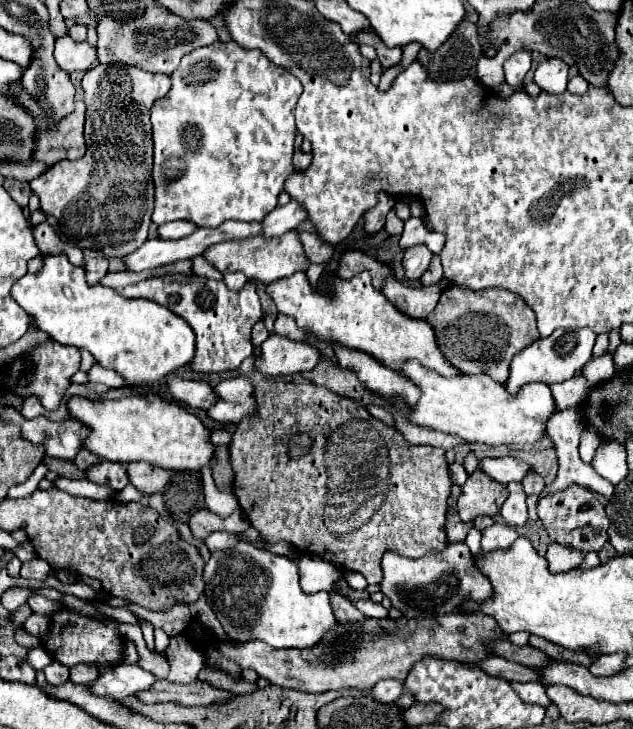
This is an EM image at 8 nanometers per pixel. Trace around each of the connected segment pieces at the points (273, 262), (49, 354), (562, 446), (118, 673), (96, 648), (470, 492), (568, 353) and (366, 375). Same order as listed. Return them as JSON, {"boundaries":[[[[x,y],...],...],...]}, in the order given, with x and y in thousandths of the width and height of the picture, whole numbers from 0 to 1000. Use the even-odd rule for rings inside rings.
{"boundaries":[[[[452,318],[439,326],[414,326],[414,324],[398,324],[392,329],[363,329],[363,332],[351,332],[341,335],[335,340],[329,340],[319,354],[338,365],[344,373],[360,376],[360,373],[385,373],[392,384],[404,381],[417,390],[427,390],[445,379],[458,379],[471,370],[483,370],[490,365],[487,354],[480,351],[480,343],[471,332],[468,318]]],[[[79,466],[79,469],[73,469],[73,472],[60,472],[47,488],[28,491],[28,494],[16,502],[16,510],[13,510],[16,516],[13,516],[13,521],[9,521],[9,532],[19,535],[19,538],[25,538],[25,540],[35,543],[35,546],[60,543],[60,546],[66,549],[70,560],[88,562],[92,554],[95,554],[95,549],[98,549],[101,535],[111,529],[111,527],[107,527],[111,516],[114,516],[123,505],[126,505],[126,480],[117,477],[117,475],[101,475],[101,472],[92,472],[92,469]],[[41,497],[47,497],[51,510],[41,513],[41,516],[35,516],[32,510],[35,510],[35,505],[41,502]]],[[[910,554],[907,560],[894,562],[894,565],[882,565],[875,571],[869,571],[869,576],[863,579],[863,598],[872,604],[875,609],[875,617],[878,617],[878,626],[882,626],[882,656],[863,667],[856,672],[856,678],[850,680],[850,686],[863,683],[866,678],[875,678],[875,675],[885,675],[888,669],[897,669],[900,664],[919,664],[926,669],[932,669],[938,678],[945,680],[954,680],[957,686],[964,686],[964,680],[970,678],[970,664],[964,664],[961,658],[954,658],[938,642],[932,642],[929,636],[923,636],[913,626],[913,604],[916,604],[916,595],[919,595],[919,573],[916,573],[916,554]]],[[[186,911],[171,925],[155,927],[152,938],[142,941],[142,947],[155,955],[167,955],[177,960],[193,960],[215,955],[218,949],[227,949],[246,938],[246,927],[240,922],[231,922],[227,916],[209,911]]],[[[92,840],[82,850],[82,864],[73,875],[73,892],[98,911],[117,914],[117,911],[174,911],[177,905],[193,905],[196,878],[186,870],[183,859],[167,859],[148,848],[120,842],[120,840]],[[98,850],[104,853],[104,861],[98,864]]],[[[749,645],[724,683],[724,705],[733,716],[749,713],[752,708],[780,708],[790,702],[799,686],[799,669],[765,647]]],[[[882,450],[866,464],[853,464],[844,472],[831,475],[825,483],[818,483],[818,488],[812,488],[806,499],[806,516],[799,521],[803,538],[815,540],[828,527],[837,527],[837,524],[856,524],[863,529],[872,529],[907,519],[907,513],[932,494],[938,466],[942,466],[942,458],[932,455],[932,450],[913,450],[913,453]]],[[[531,475],[531,491],[543,505],[553,505],[566,513],[566,521],[585,532],[588,538],[597,538],[597,543],[626,543],[632,540],[635,546],[641,546],[645,554],[657,554],[664,538],[660,532],[635,519],[626,508],[616,508],[603,499],[597,499],[588,488],[575,486],[575,483],[562,483],[562,480],[550,480],[540,475]]]]}

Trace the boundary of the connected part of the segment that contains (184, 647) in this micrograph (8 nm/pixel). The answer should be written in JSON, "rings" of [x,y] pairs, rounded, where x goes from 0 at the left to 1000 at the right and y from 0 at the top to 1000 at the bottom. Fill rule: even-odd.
{"rings":[[[275,872],[269,878],[269,886],[262,889],[262,903],[269,911],[269,925],[262,933],[269,936],[300,938],[313,930],[313,922],[319,919],[316,894],[288,872]]]}

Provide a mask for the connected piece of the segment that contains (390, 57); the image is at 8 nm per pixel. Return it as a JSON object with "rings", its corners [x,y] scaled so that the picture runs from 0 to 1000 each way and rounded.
{"rings":[[[607,60],[607,82],[600,80],[603,93],[616,93],[616,91],[629,88],[632,80],[635,80],[635,66],[613,66],[613,63]]]}

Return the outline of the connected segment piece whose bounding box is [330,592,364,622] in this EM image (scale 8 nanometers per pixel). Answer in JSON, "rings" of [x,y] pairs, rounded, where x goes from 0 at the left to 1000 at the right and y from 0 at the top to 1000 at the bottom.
{"rings":[[[531,812],[521,815],[521,829],[528,829],[528,845],[534,845],[537,853],[562,853],[562,850],[575,848],[575,842],[566,840],[550,820],[543,820]]]}

